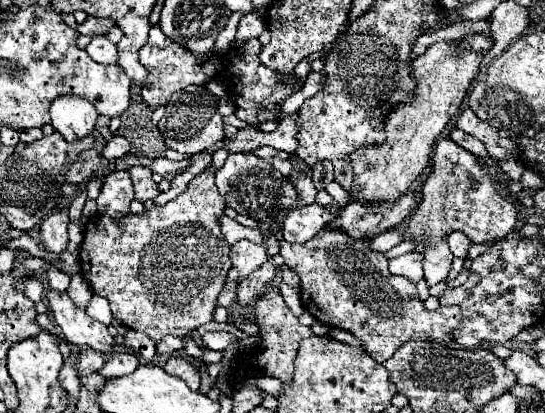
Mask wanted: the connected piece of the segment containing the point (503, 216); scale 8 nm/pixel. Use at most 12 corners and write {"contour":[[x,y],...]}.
{"contour":[[441,137],[411,219],[425,283],[447,279],[445,235],[503,239],[515,205],[469,151]]}

